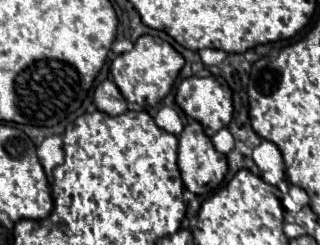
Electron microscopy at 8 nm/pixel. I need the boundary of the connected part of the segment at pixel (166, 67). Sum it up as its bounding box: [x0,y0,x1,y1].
[110,34,184,106]

